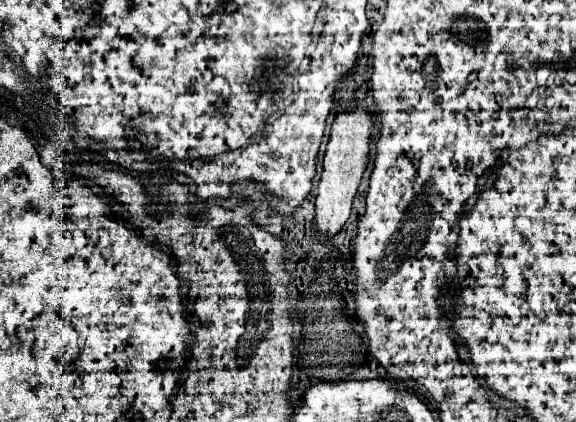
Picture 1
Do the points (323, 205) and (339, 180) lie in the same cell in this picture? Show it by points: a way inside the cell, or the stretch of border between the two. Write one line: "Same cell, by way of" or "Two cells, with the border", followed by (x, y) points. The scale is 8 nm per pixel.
Same cell, by way of (335, 193)

